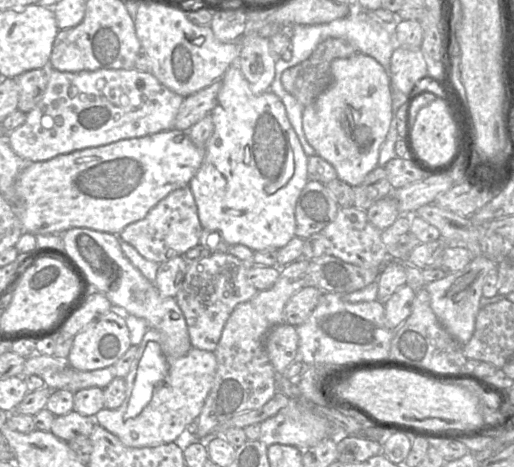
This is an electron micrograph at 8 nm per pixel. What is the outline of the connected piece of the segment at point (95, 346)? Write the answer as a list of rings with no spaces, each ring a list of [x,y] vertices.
[[[113,308],[97,317],[73,337],[67,360],[69,365],[78,371],[107,368],[114,365],[130,346],[130,333],[125,321],[125,314]]]

